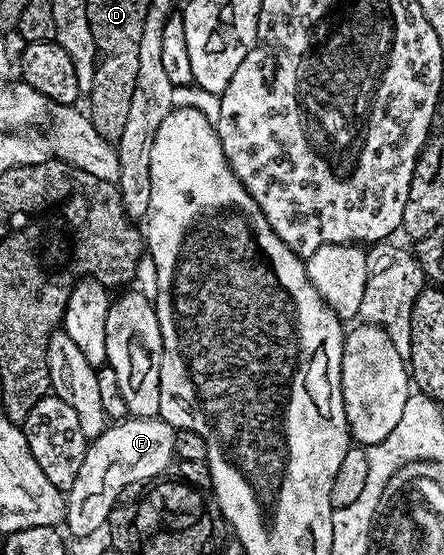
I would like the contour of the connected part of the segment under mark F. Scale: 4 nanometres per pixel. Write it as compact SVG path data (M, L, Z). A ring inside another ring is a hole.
M128 417L109 424L100 437L91 440L84 462L76 473L72 489L66 493L65 526L70 535L80 537L106 524L107 517L117 506L118 494L129 483L148 483L162 474L175 460L177 430L160 417L153 419Z

